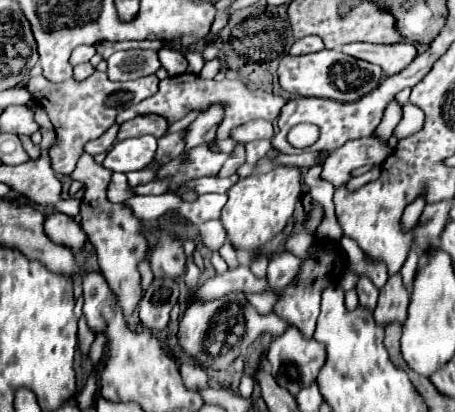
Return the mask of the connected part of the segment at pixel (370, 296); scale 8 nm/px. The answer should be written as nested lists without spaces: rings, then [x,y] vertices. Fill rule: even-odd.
[[[359,278],[357,282],[357,294],[359,294],[359,304],[367,310],[375,310],[377,306],[377,298],[379,298],[379,290],[375,288],[375,284],[369,278]]]

